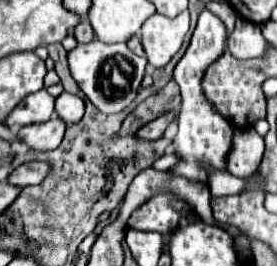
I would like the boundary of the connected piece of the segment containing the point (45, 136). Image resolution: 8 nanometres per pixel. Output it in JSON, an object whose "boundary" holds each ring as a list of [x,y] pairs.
{"boundary":[[[51,117],[47,123],[27,125],[17,131],[17,139],[25,143],[31,151],[51,151],[57,149],[65,133],[65,123],[59,117]]]}

